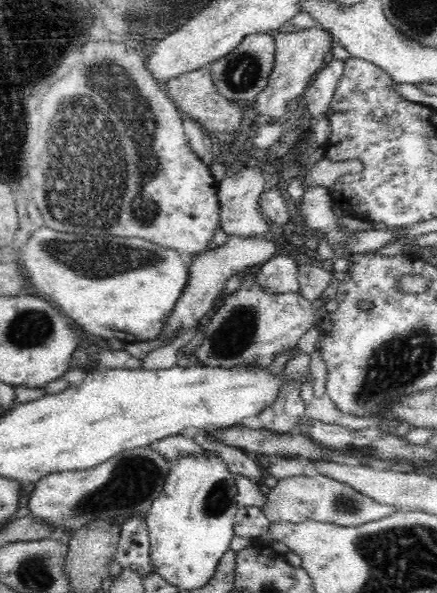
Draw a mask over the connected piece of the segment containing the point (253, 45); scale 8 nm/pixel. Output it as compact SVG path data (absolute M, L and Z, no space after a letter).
M251 33L247 35L235 52L210 65L211 79L219 95L245 104L266 88L268 77L275 63L275 36L272 33Z

